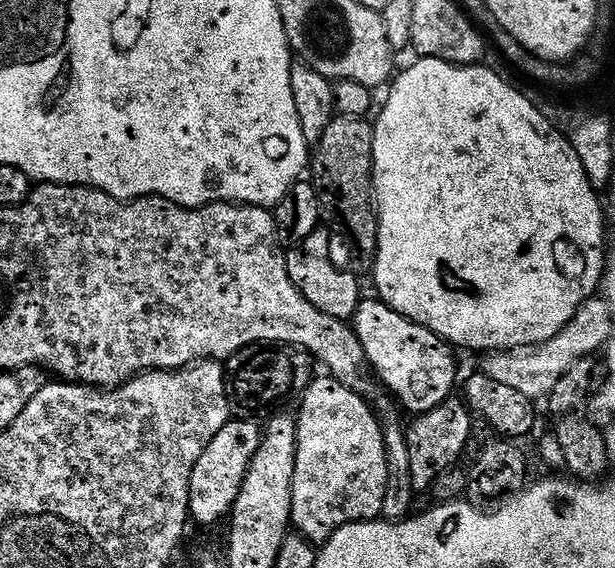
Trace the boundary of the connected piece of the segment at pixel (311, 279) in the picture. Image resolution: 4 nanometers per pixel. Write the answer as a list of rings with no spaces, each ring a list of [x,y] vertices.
[[[319,226],[307,238],[296,245],[294,252],[290,251],[285,257],[287,270],[291,274],[291,282],[323,314],[331,314],[335,318],[349,322],[361,305],[363,293],[361,284],[345,268],[340,268],[333,261],[333,244],[329,241],[329,232],[325,226]]]

